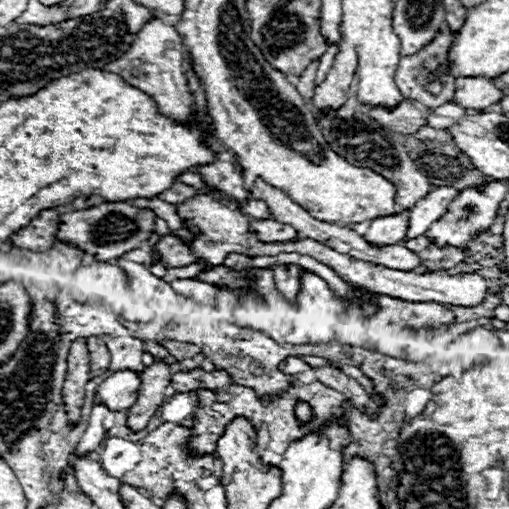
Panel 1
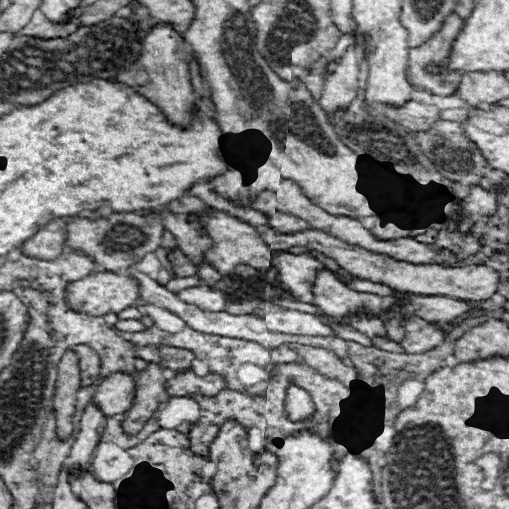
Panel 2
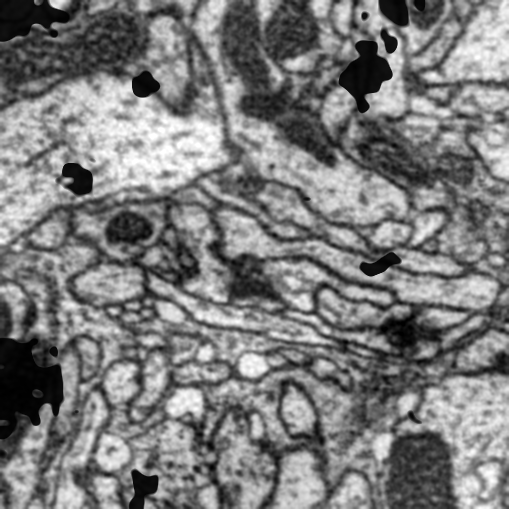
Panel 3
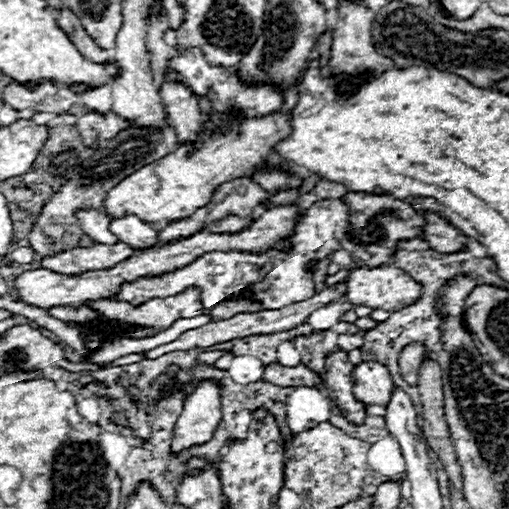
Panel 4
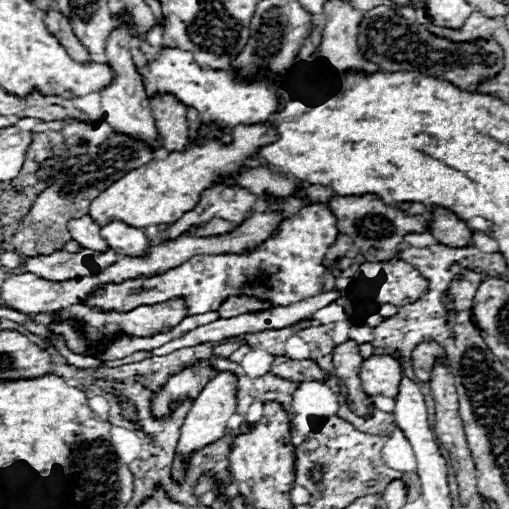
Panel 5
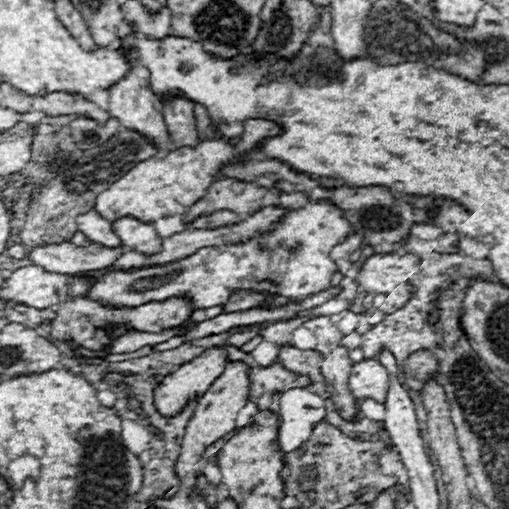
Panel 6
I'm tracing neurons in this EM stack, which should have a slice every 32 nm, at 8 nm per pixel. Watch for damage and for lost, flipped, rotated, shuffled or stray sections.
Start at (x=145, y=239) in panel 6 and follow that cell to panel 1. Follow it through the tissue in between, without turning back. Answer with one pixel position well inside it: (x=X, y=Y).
(x=387, y=231)

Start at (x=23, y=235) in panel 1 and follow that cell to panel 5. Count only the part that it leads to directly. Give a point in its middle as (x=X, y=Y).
(x=449, y=231)

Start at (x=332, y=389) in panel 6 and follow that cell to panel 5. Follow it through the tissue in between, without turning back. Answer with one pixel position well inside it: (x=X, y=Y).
(x=346, y=363)

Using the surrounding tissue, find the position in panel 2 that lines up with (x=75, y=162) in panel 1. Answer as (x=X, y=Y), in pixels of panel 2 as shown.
(x=81, y=172)

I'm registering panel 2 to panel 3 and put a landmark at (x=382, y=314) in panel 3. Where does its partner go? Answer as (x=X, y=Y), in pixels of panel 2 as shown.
(x=383, y=305)

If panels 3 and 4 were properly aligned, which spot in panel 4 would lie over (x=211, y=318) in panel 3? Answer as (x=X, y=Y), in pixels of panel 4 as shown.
(x=286, y=323)

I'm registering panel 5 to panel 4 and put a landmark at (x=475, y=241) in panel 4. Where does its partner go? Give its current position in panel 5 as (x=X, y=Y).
(x=486, y=236)

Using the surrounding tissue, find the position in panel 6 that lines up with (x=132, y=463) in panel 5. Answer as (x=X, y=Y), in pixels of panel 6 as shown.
(x=141, y=456)

